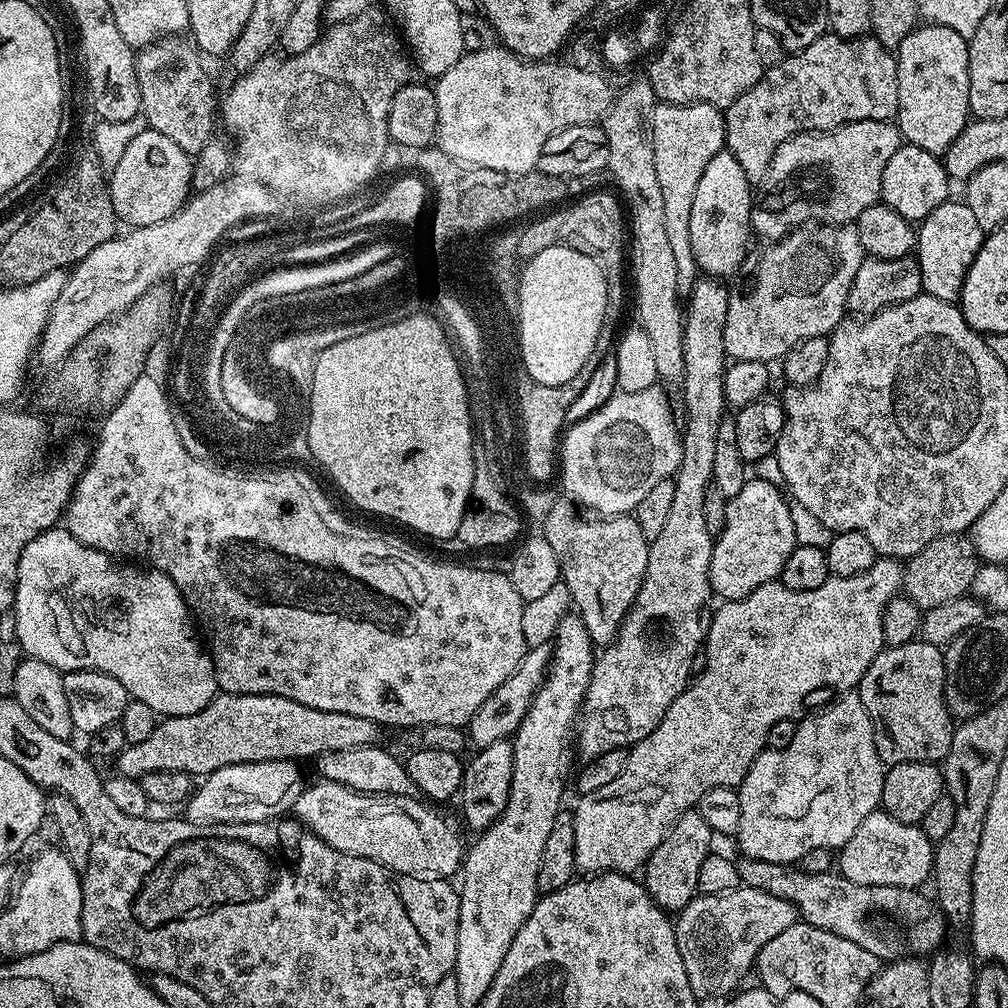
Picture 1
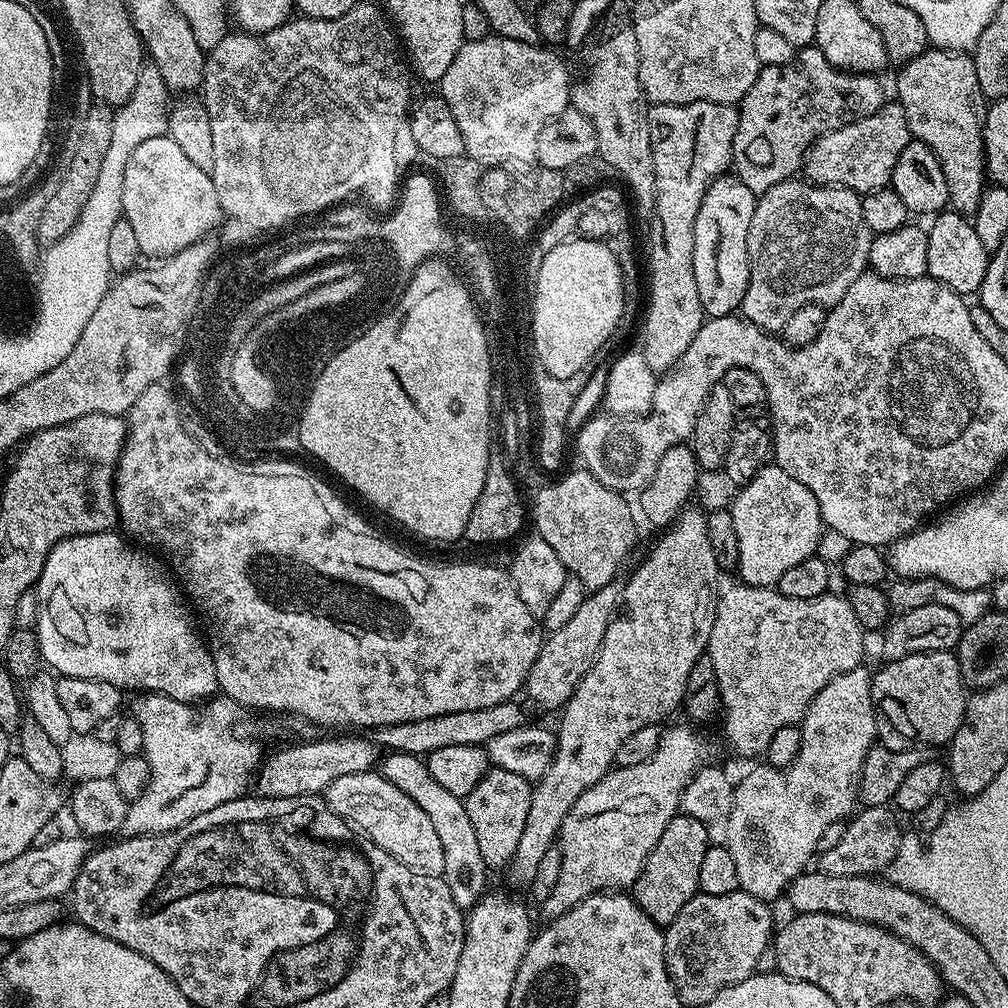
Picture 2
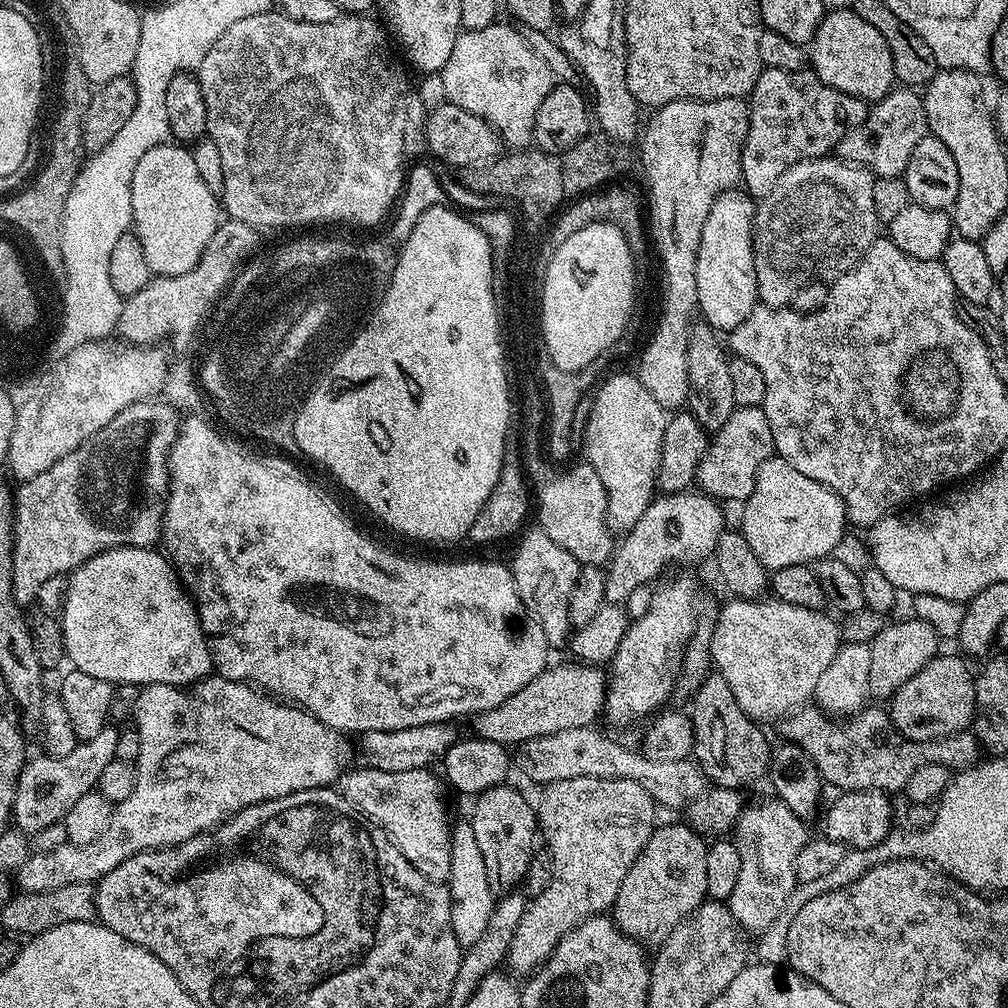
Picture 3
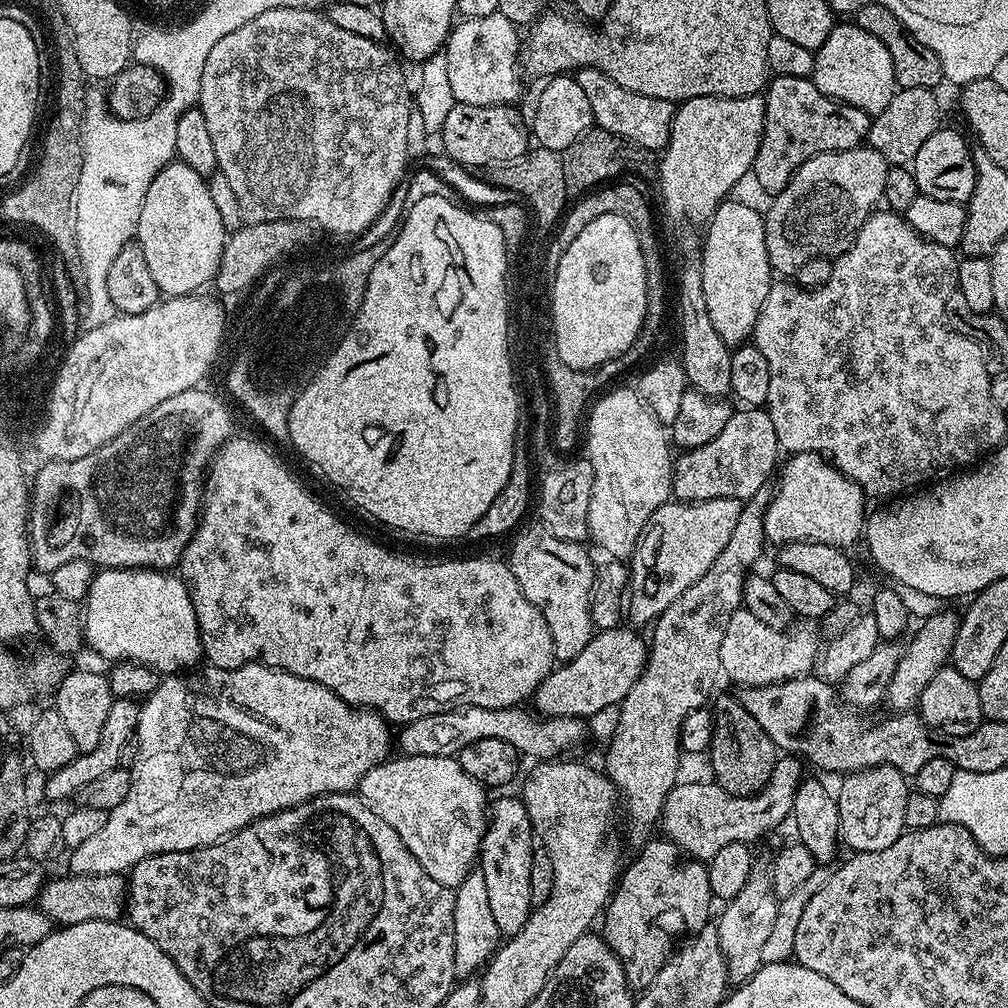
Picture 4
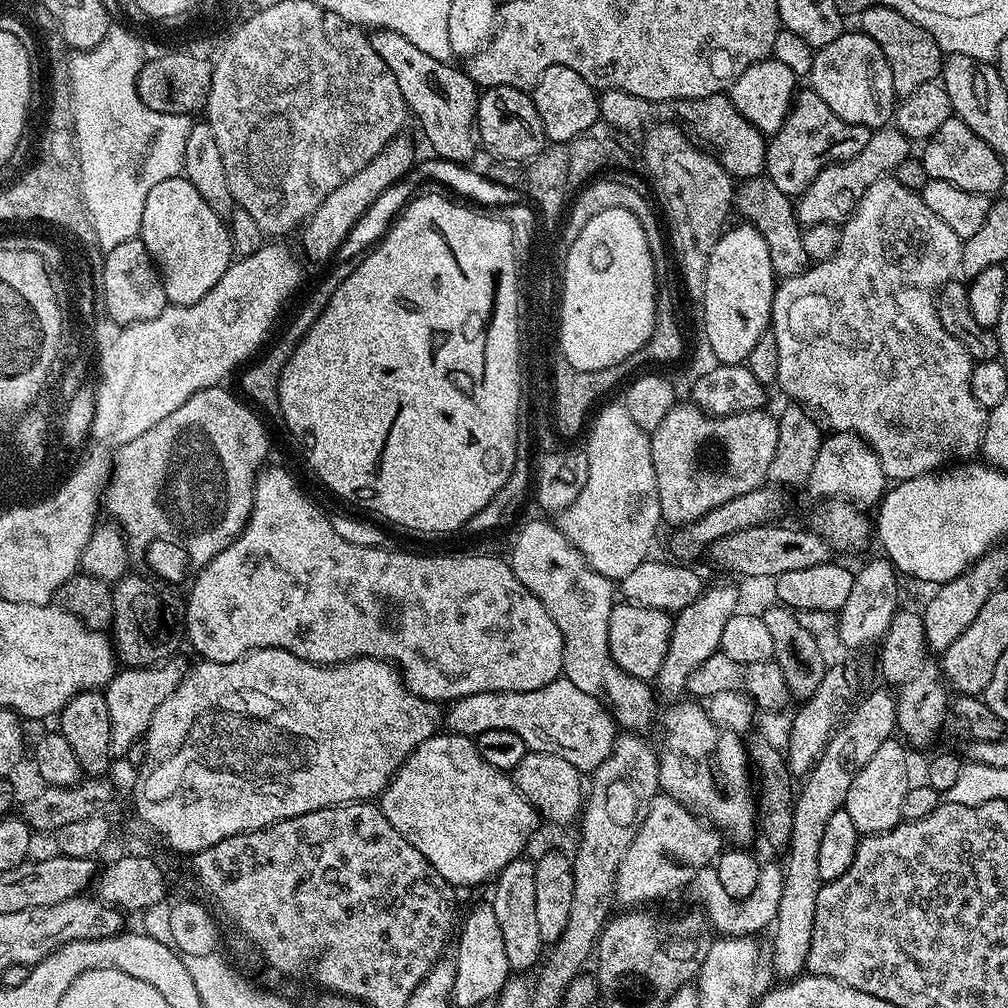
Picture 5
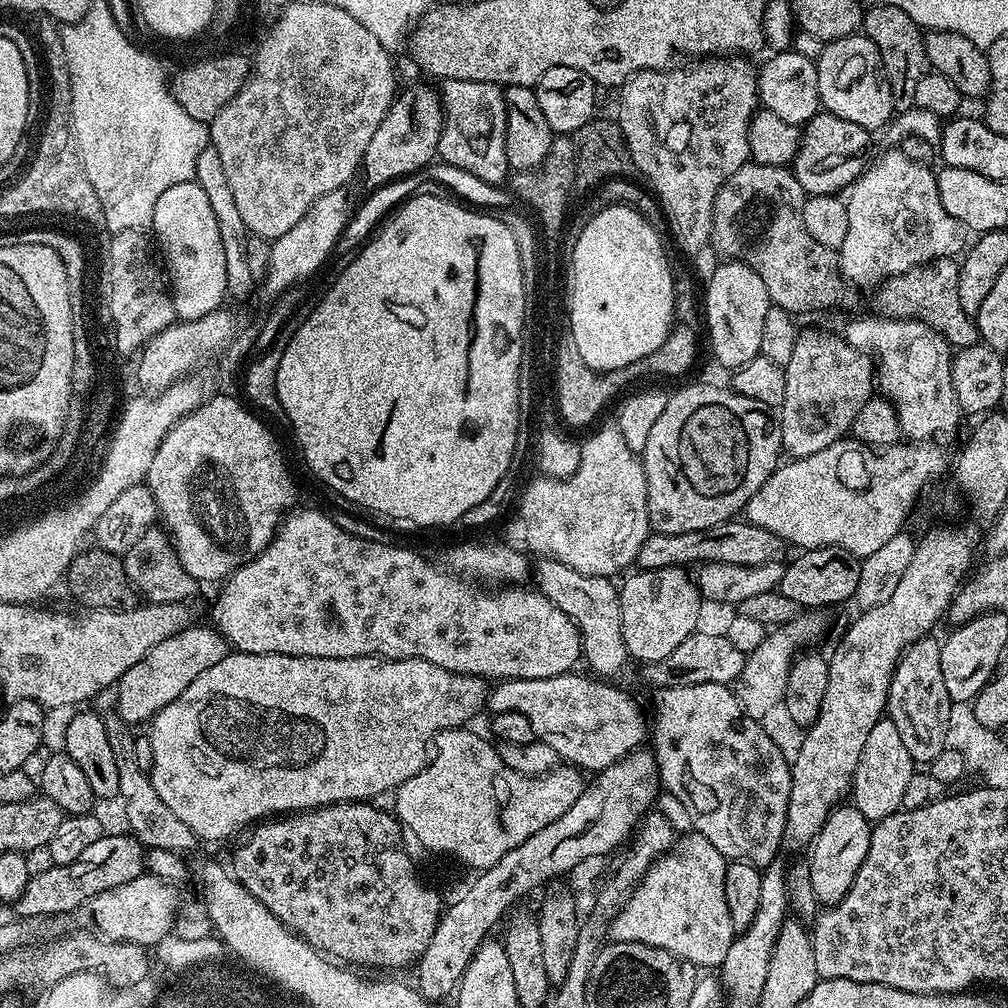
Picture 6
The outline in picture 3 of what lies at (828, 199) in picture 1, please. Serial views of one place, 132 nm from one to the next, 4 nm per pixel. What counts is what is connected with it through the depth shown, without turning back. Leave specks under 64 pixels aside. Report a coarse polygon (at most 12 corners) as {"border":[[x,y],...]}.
{"border":[[900,86],[843,136],[838,156],[903,176],[929,131],[923,95]]}

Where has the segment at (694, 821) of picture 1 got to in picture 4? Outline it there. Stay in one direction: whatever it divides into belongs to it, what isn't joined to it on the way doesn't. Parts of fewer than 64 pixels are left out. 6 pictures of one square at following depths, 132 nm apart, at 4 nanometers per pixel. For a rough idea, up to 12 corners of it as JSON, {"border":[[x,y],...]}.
{"border":[[668,838],[623,869],[604,941],[633,990],[709,923],[705,861]]}

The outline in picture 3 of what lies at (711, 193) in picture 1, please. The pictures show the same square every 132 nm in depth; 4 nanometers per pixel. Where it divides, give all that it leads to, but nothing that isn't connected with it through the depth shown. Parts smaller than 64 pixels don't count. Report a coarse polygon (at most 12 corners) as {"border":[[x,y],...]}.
{"border":[[716,197],[702,226],[696,307],[724,334],[758,303],[756,204]]}

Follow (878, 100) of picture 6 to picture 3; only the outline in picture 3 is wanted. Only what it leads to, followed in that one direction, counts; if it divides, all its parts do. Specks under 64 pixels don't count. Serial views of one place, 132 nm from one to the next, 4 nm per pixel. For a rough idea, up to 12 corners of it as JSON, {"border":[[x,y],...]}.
{"border":[[851,8],[825,11],[817,78],[865,102],[897,83],[882,34]]}

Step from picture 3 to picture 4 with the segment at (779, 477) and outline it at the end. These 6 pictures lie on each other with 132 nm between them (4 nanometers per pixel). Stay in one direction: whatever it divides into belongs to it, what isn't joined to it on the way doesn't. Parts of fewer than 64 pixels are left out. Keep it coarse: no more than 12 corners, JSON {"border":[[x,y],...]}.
{"border":[[821,453],[779,469],[765,541],[851,549],[864,491]]}

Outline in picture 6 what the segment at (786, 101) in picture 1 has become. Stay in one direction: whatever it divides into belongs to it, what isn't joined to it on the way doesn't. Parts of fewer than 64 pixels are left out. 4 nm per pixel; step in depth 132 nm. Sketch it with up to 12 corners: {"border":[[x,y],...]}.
{"border":[[823,110],[790,165],[808,196],[851,189],[869,129]]}

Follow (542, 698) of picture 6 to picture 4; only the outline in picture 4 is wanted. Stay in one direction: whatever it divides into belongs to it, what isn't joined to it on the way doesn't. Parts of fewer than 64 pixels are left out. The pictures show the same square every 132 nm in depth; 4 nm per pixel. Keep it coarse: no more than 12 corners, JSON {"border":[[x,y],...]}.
{"border":[[466,706],[399,729],[406,756],[459,757],[502,738],[547,762],[583,742],[574,716]]}

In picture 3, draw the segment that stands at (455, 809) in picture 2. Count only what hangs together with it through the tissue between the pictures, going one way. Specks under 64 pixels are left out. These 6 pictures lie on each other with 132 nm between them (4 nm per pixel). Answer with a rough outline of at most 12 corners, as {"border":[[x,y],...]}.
{"border":[[471,819],[451,825],[450,922],[467,950],[494,894]]}

